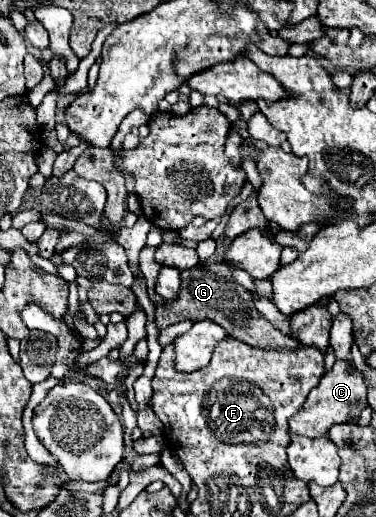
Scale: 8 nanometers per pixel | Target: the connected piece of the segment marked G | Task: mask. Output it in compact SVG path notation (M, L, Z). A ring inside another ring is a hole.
M197 264L191 270L181 272L181 294L175 302L169 302L167 308L157 308L157 326L159 330L177 324L181 320L213 320L219 326L223 326L227 330L229 336L253 346L253 348L297 348L299 342L293 340L291 336L285 336L283 332L279 332L277 328L273 328L273 324L269 324L269 320L265 320L253 302L253 296L249 290L245 290L243 286L239 286L233 276L231 270L223 264Z

